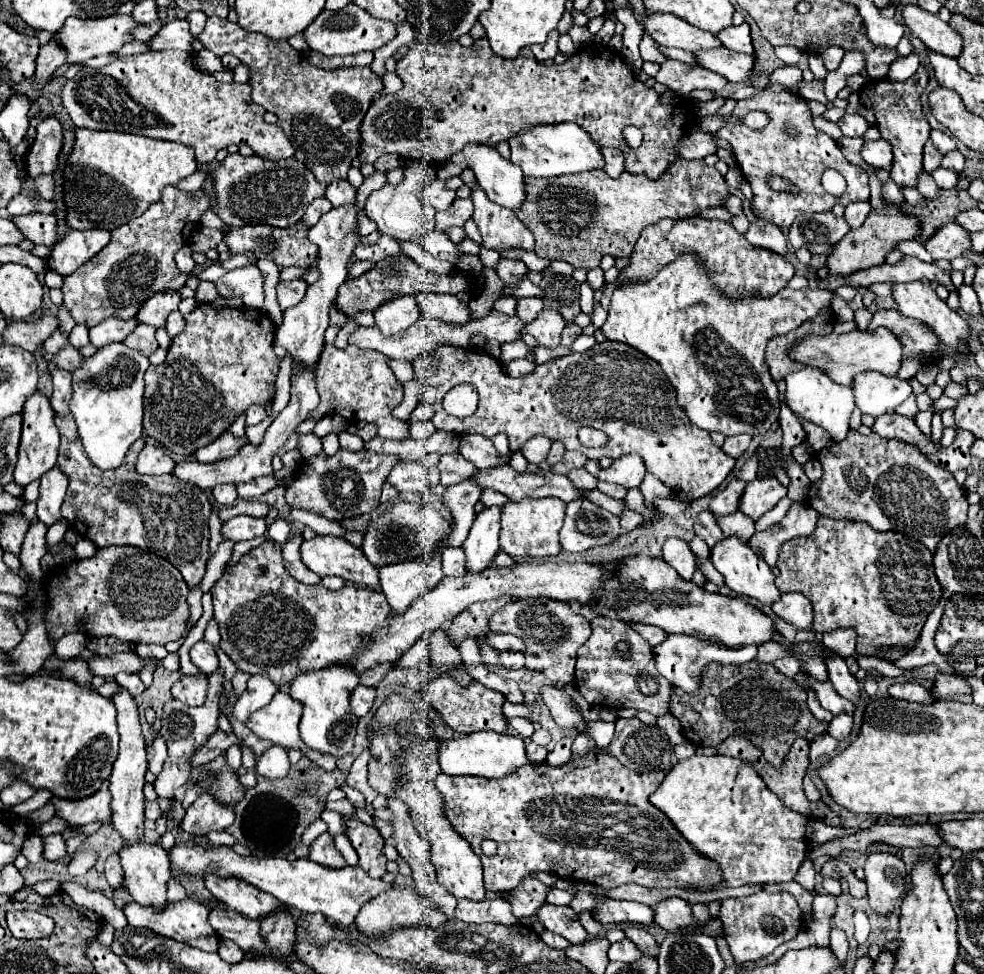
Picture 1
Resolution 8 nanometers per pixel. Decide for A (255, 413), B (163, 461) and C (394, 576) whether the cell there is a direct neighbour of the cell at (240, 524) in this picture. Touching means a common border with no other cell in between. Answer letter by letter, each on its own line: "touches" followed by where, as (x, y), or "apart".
A: apart
B: apart
C: apart

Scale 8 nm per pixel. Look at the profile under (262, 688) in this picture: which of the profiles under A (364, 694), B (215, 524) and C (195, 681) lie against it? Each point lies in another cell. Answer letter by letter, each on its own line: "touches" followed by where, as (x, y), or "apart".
A: apart
B: apart
C: apart

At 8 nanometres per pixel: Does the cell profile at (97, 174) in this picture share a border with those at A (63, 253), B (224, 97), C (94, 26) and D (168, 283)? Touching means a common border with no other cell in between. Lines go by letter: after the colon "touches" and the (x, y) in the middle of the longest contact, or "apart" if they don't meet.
A: touches (91, 228)
B: touches (144, 136)
C: apart
D: touches (145, 210)

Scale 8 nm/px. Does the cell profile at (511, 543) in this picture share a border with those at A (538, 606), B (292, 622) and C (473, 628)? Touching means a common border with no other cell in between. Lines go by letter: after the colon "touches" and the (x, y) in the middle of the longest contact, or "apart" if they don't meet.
A: apart
B: touches (531, 559)
C: apart

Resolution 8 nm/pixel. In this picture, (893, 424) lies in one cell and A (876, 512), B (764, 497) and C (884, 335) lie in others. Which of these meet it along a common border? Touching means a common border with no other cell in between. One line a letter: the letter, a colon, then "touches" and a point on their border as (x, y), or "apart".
A: touches (902, 441)
B: apart
C: apart

